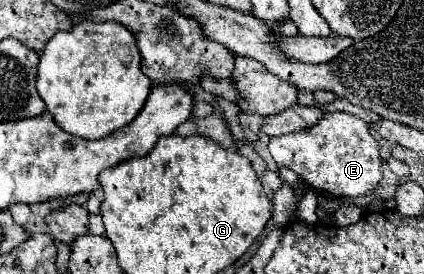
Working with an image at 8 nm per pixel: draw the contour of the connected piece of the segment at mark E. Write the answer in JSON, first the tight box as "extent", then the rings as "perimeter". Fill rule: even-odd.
{"extent":[269,112,383,198],"perimeter":[[[345,112],[325,114],[315,126],[289,132],[285,136],[273,136],[269,140],[269,152],[277,166],[293,170],[309,188],[319,190],[331,198],[365,198],[383,178],[379,156],[379,144],[369,132],[369,124]]]}

